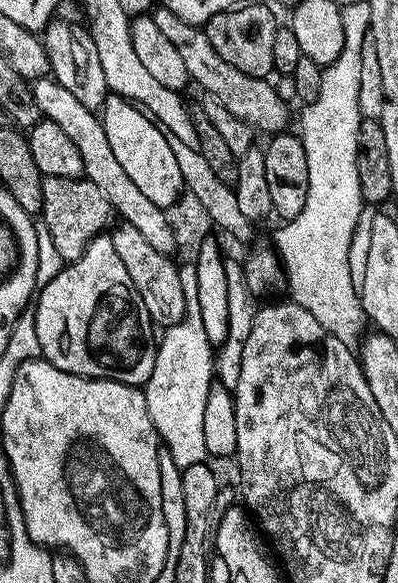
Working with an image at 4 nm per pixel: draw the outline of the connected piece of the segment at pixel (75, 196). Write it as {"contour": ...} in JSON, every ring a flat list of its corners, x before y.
{"contour":[[55,176,43,179,40,220,48,226,48,234,52,234,52,243,64,262,80,258,88,242,107,231,106,223,109,222,110,216,112,217,112,209,106,193,101,192,91,180]]}

